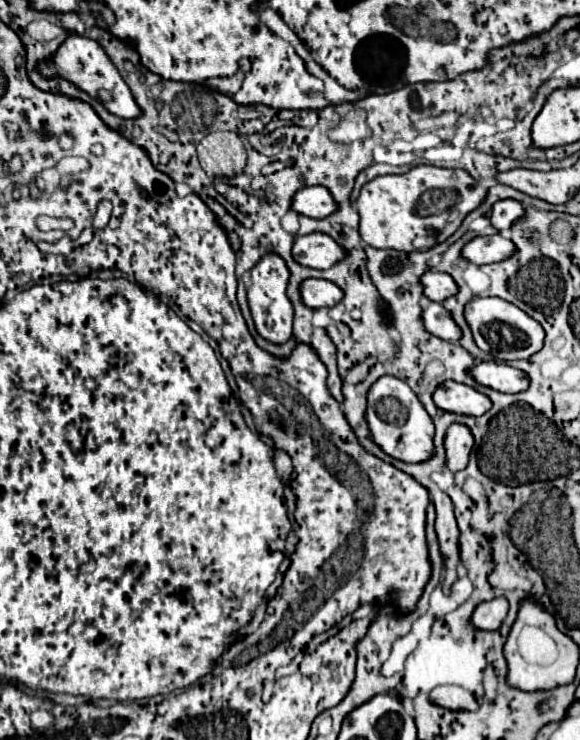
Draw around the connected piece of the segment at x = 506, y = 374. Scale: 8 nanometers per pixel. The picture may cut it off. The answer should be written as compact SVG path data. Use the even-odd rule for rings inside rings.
M480 362L470 372L478 384L490 386L498 392L516 394L528 388L528 376L522 370L512 368L510 364L496 364L496 362Z

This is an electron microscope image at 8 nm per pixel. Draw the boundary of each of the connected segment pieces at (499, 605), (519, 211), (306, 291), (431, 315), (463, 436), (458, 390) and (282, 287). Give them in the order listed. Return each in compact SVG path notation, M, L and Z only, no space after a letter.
M494 598L490 602L482 602L474 614L472 624L480 630L498 630L508 614L508 600L506 598Z
M498 200L492 206L490 222L496 230L508 230L522 216L524 216L524 206L518 200Z
M308 278L306 282L302 282L300 286L302 292L302 300L306 306L310 308L332 308L336 306L342 298L344 292L330 280L316 280L316 278Z
M428 302L424 306L422 316L424 316L424 326L430 334L434 334L442 340L452 340L452 342L462 338L462 330L458 328L458 324L450 316L450 312L440 302Z
M452 424L446 434L446 454L448 454L448 468L452 472L464 470L474 448L474 436L468 426Z
M448 380L438 386L438 390L434 392L434 402L442 410L470 416L482 416L492 408L492 400L486 394L454 380Z
M264 254L254 266L254 270L250 270L250 278L252 278L252 284L248 286L248 304L250 304L250 312L258 334L274 344L286 342L292 336L292 316L294 316L292 302L286 296L288 278L290 278L290 270L286 262L282 262L278 254Z

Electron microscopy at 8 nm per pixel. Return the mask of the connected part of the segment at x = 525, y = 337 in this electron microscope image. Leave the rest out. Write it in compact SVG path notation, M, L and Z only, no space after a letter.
M476 296L472 302L466 304L464 316L472 328L474 340L480 346L480 350L492 352L500 360L506 360L506 362L526 360L526 358L534 356L538 350L542 350L546 332L540 326L540 322L536 322L524 310L520 310L518 306L514 306L502 298L478 298Z

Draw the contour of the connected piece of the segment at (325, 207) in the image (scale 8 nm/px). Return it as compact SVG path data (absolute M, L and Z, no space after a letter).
M306 186L296 192L292 210L298 214L304 214L308 218L326 218L334 210L338 210L338 204L334 202L334 196L324 186Z

